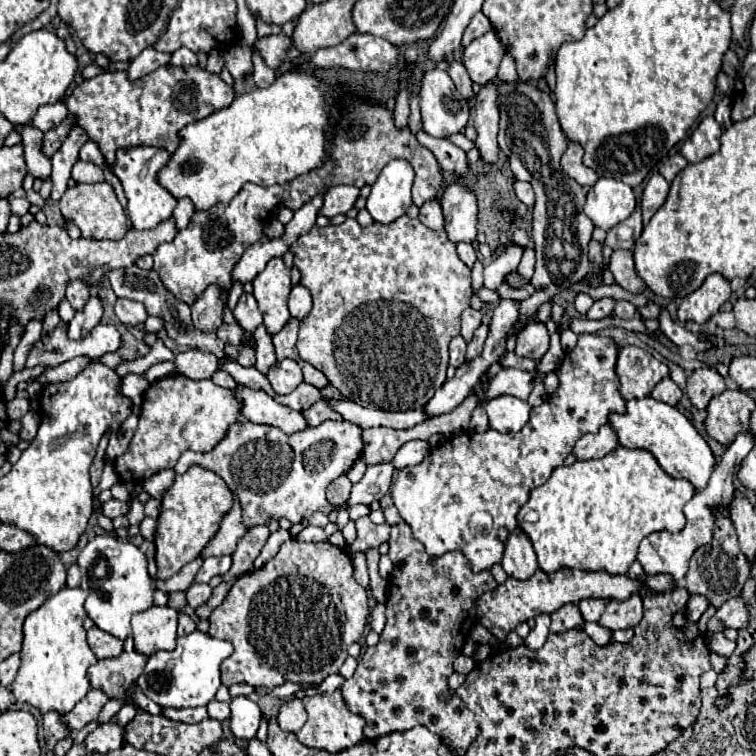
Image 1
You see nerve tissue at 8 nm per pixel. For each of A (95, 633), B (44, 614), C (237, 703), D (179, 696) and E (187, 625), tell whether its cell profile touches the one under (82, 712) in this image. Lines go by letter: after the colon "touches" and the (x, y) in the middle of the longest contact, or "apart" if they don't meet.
A: apart
B: touches (77, 702)
C: apart
D: apart
E: apart

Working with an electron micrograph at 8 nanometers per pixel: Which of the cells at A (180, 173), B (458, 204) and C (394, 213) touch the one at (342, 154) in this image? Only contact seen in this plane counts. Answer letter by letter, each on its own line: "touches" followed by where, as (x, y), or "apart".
A: touches (314, 167)
B: touches (442, 191)
C: touches (409, 165)

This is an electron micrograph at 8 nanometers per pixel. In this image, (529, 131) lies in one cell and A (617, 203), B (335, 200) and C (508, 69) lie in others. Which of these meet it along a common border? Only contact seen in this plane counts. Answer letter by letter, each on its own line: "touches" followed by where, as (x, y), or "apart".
A: touches (583, 210)
B: apart
C: touches (509, 82)

